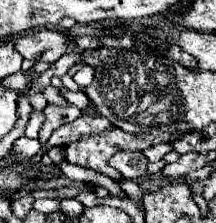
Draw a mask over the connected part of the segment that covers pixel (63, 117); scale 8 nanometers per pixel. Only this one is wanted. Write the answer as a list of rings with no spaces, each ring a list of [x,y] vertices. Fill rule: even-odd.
[[[48,104],[48,106],[44,108],[44,114],[46,114],[46,122],[44,122],[42,128],[40,128],[40,144],[42,144],[42,148],[46,146],[50,134],[52,134],[58,126],[68,124],[68,122],[74,122],[74,120],[80,116],[80,110],[78,110],[76,106],[66,106],[66,108],[62,108],[62,106],[52,106],[52,104]]]

